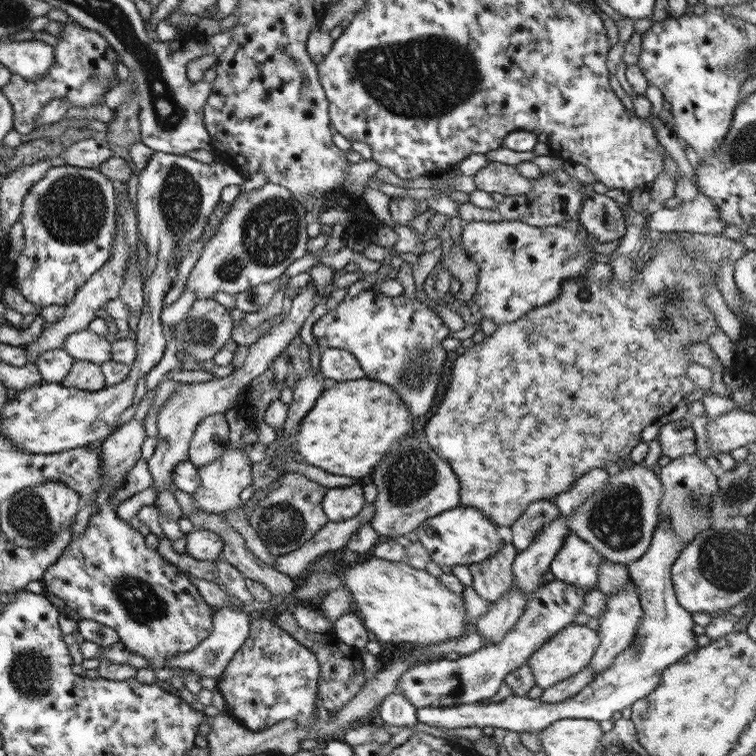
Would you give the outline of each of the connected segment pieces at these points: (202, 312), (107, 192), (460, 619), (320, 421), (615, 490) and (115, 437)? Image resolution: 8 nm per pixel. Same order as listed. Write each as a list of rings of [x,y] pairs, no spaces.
[[[210,298],[196,300],[183,318],[173,326],[178,334],[177,345],[196,360],[210,360],[235,336],[229,309]]]
[[[57,166],[50,167],[45,175],[39,181],[35,182],[28,190],[21,204],[19,222],[23,226],[23,250],[17,256],[17,260],[13,262],[13,274],[15,277],[15,291],[31,303],[34,308],[41,309],[49,305],[65,306],[74,299],[75,292],[79,287],[98,269],[103,266],[103,263],[109,258],[110,247],[113,246],[113,238],[117,232],[116,224],[116,196],[113,182],[103,177],[97,169],[77,168],[75,166]]]
[[[369,558],[359,563],[345,563],[338,571],[353,597],[351,609],[362,620],[363,626],[377,639],[377,643],[413,643],[427,647],[461,637],[469,620],[466,619],[462,595],[453,593],[424,569],[415,569],[405,562],[389,562]]]
[[[365,377],[336,382],[319,393],[311,410],[303,416],[293,437],[295,453],[325,472],[367,480],[371,466],[379,464],[389,446],[405,436],[411,424],[407,406],[390,386]]]
[[[627,461],[620,465],[617,475],[608,476],[603,490],[580,504],[568,517],[569,531],[590,544],[603,559],[629,566],[650,545],[658,522],[658,504],[662,486],[656,470],[645,469],[642,463]]]
[[[130,419],[115,428],[98,449],[102,458],[102,485],[110,489],[120,487],[125,473],[140,457],[140,449],[146,437],[145,427]]]

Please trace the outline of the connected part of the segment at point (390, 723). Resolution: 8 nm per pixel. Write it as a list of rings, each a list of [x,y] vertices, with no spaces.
[[[391,693],[379,706],[379,718],[387,727],[411,727],[417,723],[417,709],[401,693]]]

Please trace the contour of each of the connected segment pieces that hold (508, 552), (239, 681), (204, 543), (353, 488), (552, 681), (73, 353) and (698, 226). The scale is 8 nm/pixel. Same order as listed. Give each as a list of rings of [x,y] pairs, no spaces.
[[[504,542],[487,560],[467,565],[472,576],[470,587],[479,598],[494,603],[510,589],[514,582],[512,562],[517,553],[511,543]]]
[[[258,615],[251,617],[248,636],[231,656],[216,681],[225,701],[225,714],[253,732],[289,720],[298,728],[311,727],[315,721],[315,696],[319,664],[313,654],[287,632]]]
[[[194,529],[185,534],[184,537],[185,554],[192,559],[215,561],[223,557],[221,552],[224,542],[214,532],[205,529]]]
[[[351,485],[326,489],[322,511],[331,522],[353,518],[365,505],[361,486]]]
[[[571,623],[564,626],[539,649],[535,650],[525,664],[533,674],[535,685],[546,689],[583,670],[591,661],[598,645],[599,638],[597,638],[595,631],[587,628],[587,625]]]
[[[83,329],[67,335],[61,348],[72,359],[99,366],[110,360],[110,343],[102,335]]]
[[[697,191],[691,202],[681,203],[675,209],[660,209],[646,216],[647,231],[657,233],[701,233],[721,235],[725,223],[718,217],[717,207]]]

